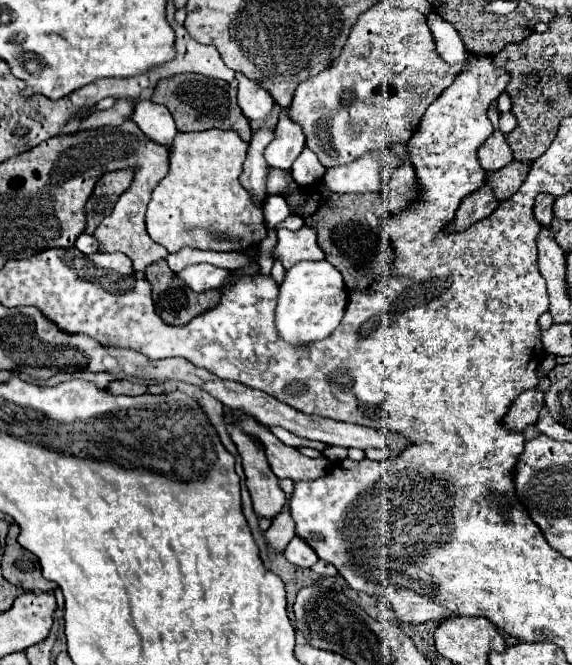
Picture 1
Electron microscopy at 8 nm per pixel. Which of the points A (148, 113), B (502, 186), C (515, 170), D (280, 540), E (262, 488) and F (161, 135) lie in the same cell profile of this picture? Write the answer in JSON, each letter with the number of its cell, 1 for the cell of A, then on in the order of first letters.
{"A":1,"B":2,"C":2,"D":3,"E":4,"F":1}

